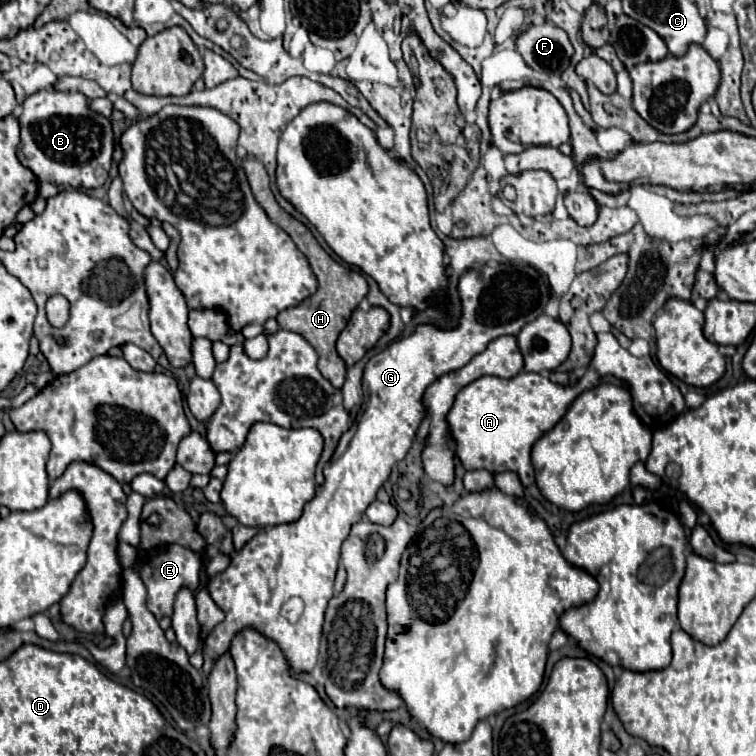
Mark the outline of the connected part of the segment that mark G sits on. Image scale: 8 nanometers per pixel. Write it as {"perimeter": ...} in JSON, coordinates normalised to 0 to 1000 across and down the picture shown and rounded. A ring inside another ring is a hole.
{"perimeter":[[[687,348],[642,351],[636,358],[623,356],[607,369],[604,385],[607,385],[607,398],[610,398],[610,419],[602,435],[583,435],[573,427],[552,430],[552,435],[541,446],[520,451],[509,464],[504,464],[501,470],[485,478],[480,488],[480,536],[472,546],[470,560],[464,562],[462,570],[456,570],[440,604],[427,620],[430,639],[425,642],[425,652],[417,655],[403,668],[401,681],[388,692],[351,697],[319,729],[313,729],[306,739],[306,747],[298,755],[287,758],[284,766],[279,769],[276,784],[282,795],[298,808],[298,821],[290,824],[274,843],[274,856],[282,858],[287,866],[295,866],[303,861],[303,851],[311,843],[311,837],[316,837],[324,829],[335,829],[372,856],[372,861],[382,872],[382,885],[388,890],[414,888],[414,882],[419,880],[427,813],[430,813],[435,792],[440,790],[440,769],[443,769],[443,758],[446,758],[446,747],[451,737],[451,718],[459,713],[464,694],[478,689],[483,673],[496,663],[496,655],[501,644],[512,636],[520,615],[530,610],[544,594],[552,565],[565,549],[565,538],[560,536],[562,515],[586,493],[610,488],[615,480],[620,480],[626,470],[642,464],[647,451],[663,443],[684,443],[692,430],[718,417],[729,393],[721,366],[708,353],[702,351],[687,353]],[[385,790],[398,790],[403,798],[403,808],[390,824],[382,824],[372,813],[372,800],[382,795]]]}

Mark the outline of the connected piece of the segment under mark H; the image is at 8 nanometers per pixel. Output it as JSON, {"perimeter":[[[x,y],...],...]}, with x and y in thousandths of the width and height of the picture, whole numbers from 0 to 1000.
{"perimeter":[[[324,208],[321,210],[321,224],[327,229],[327,237],[329,237],[329,245],[335,250],[335,258],[340,263],[340,269],[351,276],[353,287],[364,298],[369,298],[377,308],[382,308],[382,313],[388,316],[388,321],[393,324],[393,329],[406,340],[414,361],[419,361],[419,372],[422,372],[422,382],[419,382],[417,390],[411,390],[401,401],[396,401],[393,406],[382,406],[382,409],[372,411],[366,417],[366,425],[369,425],[369,430],[374,435],[398,440],[417,459],[417,464],[422,470],[422,491],[427,493],[430,501],[435,501],[443,512],[451,515],[451,509],[456,504],[459,485],[456,485],[454,475],[443,464],[443,451],[446,451],[448,440],[454,438],[454,433],[459,430],[459,419],[464,419],[464,414],[472,409],[472,403],[478,401],[478,396],[485,390],[488,377],[485,377],[485,372],[480,369],[480,364],[475,358],[470,358],[464,353],[456,353],[456,351],[448,351],[443,343],[438,343],[430,335],[430,329],[419,321],[419,316],[411,311],[411,306],[398,292],[388,290],[382,282],[377,282],[366,271],[366,266],[364,266],[364,261],[361,261],[361,255],[356,250],[356,231],[353,231],[353,226],[351,226],[351,221],[348,221],[345,213],[340,213],[335,208]]]}

